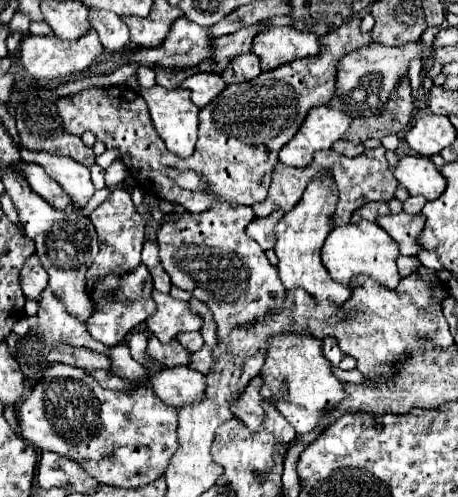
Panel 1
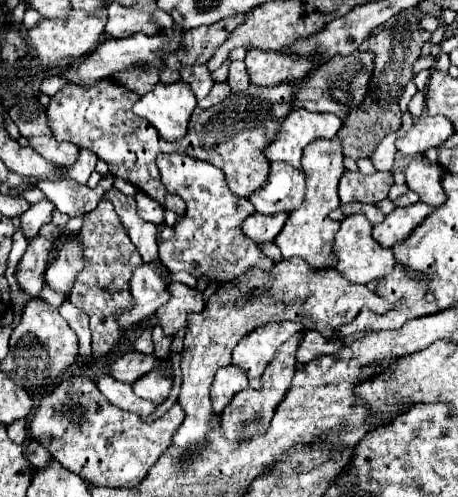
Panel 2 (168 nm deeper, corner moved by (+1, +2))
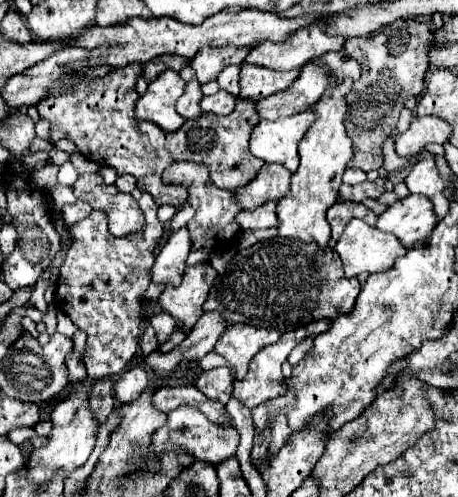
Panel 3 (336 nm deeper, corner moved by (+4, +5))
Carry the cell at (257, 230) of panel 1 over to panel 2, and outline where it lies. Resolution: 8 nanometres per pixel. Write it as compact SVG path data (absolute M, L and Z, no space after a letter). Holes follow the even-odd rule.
M254 212L252 216L246 218L242 230L254 242L270 242L282 230L286 218L288 218L286 212L278 212L278 214L258 214L258 212Z

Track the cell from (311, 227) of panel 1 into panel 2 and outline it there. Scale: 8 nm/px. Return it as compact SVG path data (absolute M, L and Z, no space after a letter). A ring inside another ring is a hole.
M318 138L316 142L310 142L304 148L302 156L302 170L306 174L306 196L304 202L288 214L288 220L280 234L274 238L278 248L282 250L284 258L300 256L304 258L312 268L330 268L336 264L336 258L332 258L332 238L338 230L338 222L330 220L330 212L340 206L338 200L338 182L344 174L344 154L342 154L342 144L340 138L324 140Z

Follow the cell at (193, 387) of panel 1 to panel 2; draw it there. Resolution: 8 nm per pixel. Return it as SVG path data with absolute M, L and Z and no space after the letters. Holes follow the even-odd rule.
M152 370L148 374L144 374L142 378L138 378L134 384L134 394L146 400L152 400L154 404L162 404L168 396L168 392L172 390L172 378L166 376L160 370Z

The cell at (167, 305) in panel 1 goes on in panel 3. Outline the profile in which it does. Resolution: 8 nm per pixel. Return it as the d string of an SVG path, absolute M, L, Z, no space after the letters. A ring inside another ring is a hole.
M199 263L185 269L183 281L179 287L165 287L165 291L159 297L159 305L165 313L169 313L177 323L187 325L187 329L193 329L193 325L203 315L203 303L207 299L209 287L215 279L215 269L209 263Z

